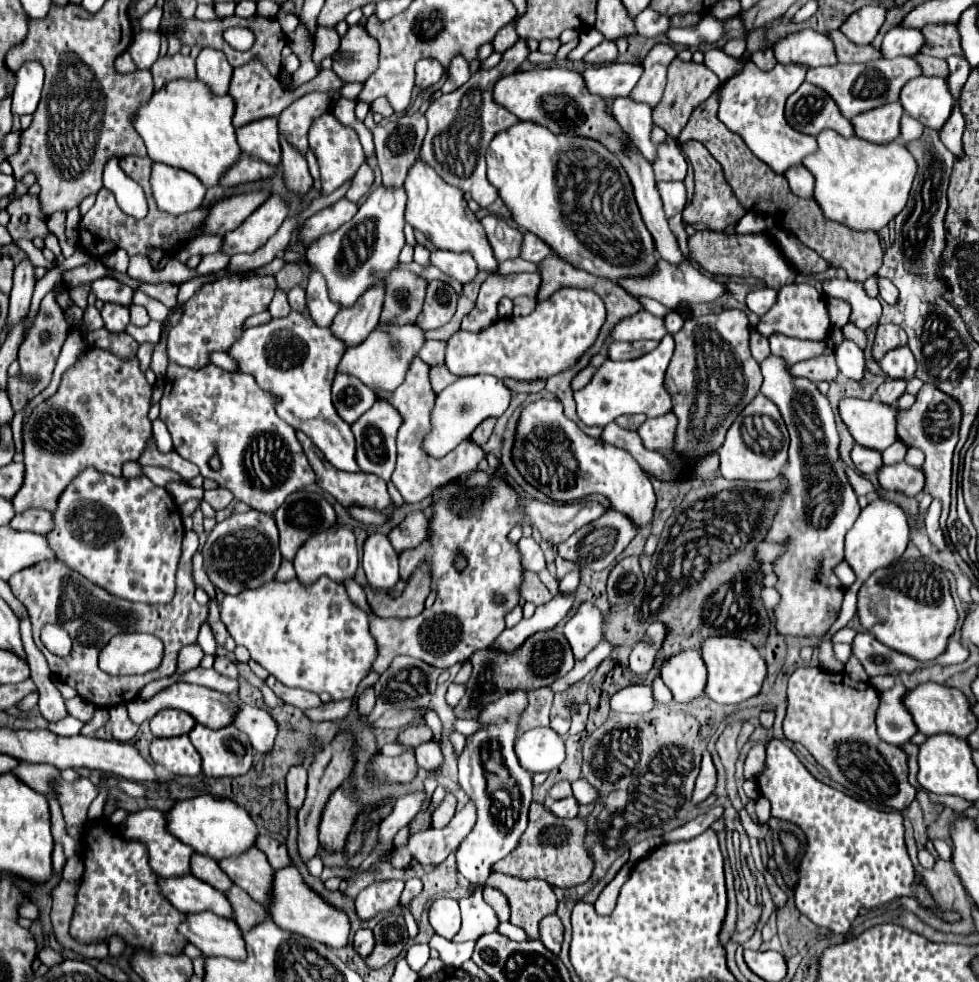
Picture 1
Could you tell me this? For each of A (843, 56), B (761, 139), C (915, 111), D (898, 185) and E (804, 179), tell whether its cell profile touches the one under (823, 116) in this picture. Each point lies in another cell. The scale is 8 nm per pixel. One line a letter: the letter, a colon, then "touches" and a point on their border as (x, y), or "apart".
A: apart
B: touches (785, 117)
C: apart
D: touches (837, 132)
E: apart

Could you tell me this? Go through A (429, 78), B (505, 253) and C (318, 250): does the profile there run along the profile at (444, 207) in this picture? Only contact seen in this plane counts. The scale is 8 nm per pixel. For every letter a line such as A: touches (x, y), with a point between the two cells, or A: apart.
A: apart
B: touches (489, 241)
C: touches (406, 203)

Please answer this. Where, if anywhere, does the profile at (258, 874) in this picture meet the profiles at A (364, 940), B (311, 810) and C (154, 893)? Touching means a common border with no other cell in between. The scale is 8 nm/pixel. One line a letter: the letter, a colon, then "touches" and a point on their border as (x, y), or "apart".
A: apart
B: apart
C: apart

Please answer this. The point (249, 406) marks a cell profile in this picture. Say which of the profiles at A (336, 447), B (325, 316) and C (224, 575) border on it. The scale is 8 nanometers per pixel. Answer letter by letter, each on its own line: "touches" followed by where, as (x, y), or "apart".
A: touches (270, 397)
B: apart
C: touches (261, 511)

